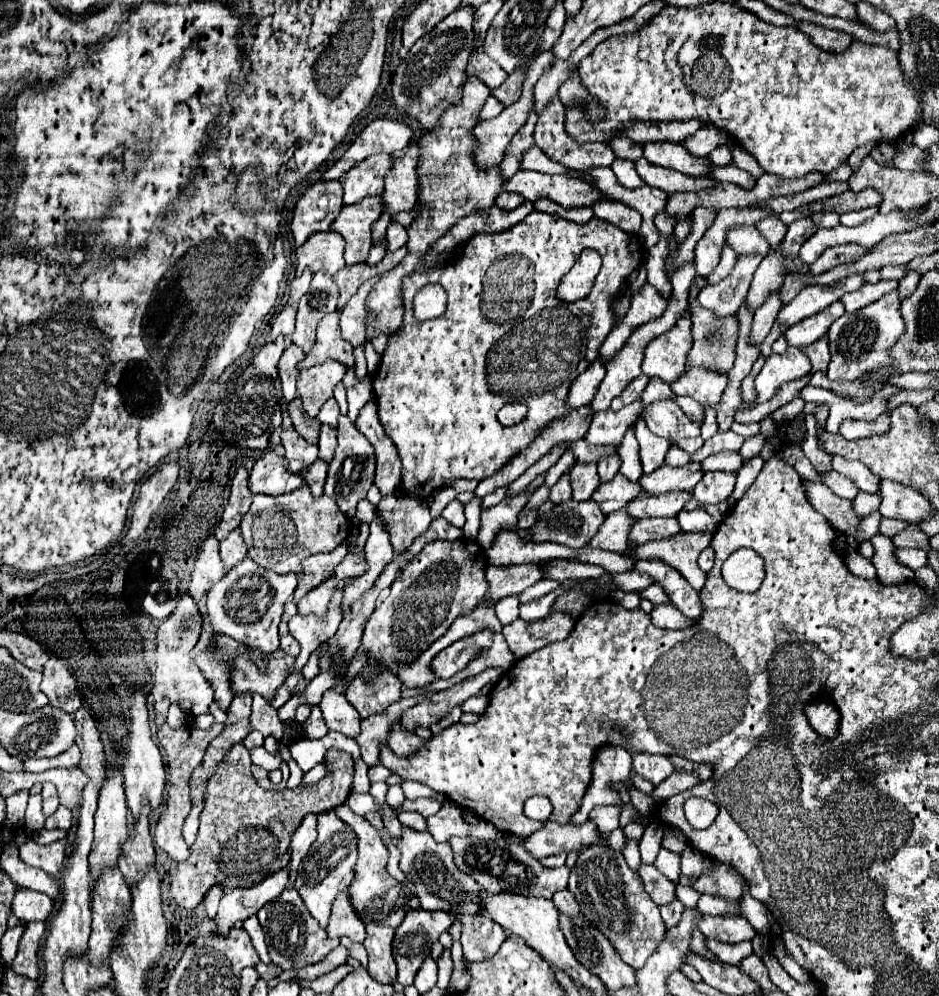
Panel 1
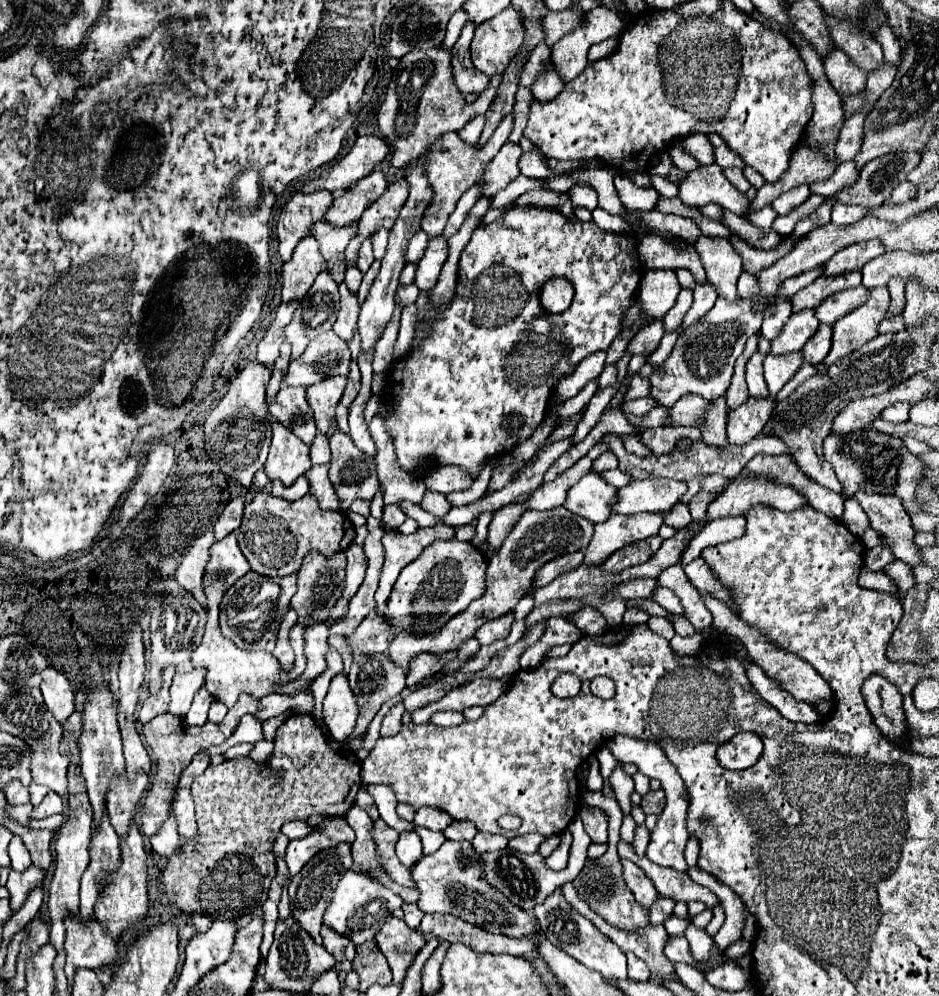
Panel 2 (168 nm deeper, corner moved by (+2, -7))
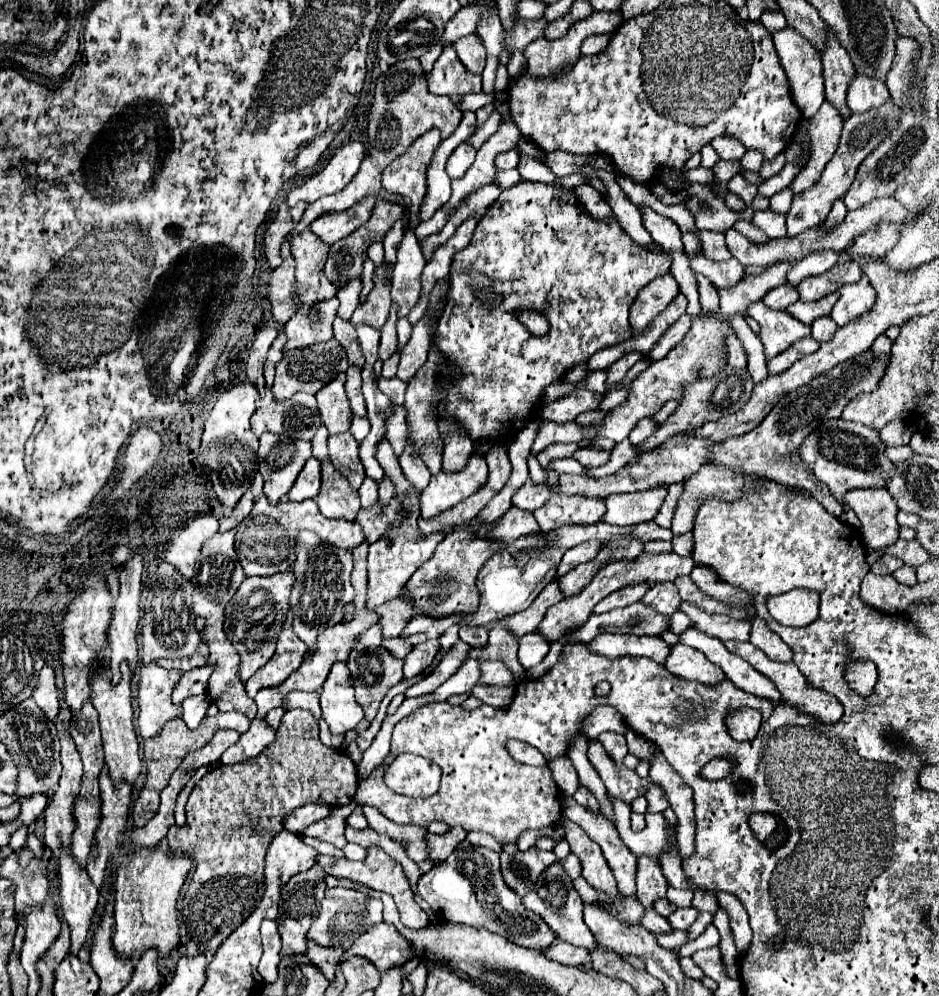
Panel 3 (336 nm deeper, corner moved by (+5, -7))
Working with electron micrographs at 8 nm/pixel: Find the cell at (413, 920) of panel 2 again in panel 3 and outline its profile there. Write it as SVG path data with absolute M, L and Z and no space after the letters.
M371 848L369 850L369 856L363 860L363 862L351 862L346 858L335 858L327 855L319 855L317 861L323 870L329 874L329 876L337 876L337 878L347 878L347 880L353 880L353 882L359 882L359 884L365 884L369 886L371 890L379 890L379 892L387 892L393 896L397 908L399 908L399 914L401 914L401 922L407 926L407 928L413 928L413 930L419 930L423 926L429 926L429 918L427 914L421 910L421 906L415 902L413 898L413 892L411 892L411 886L405 878L405 872L403 872L403 866L399 862L395 862L393 858L389 858L385 852L377 850L377 848Z

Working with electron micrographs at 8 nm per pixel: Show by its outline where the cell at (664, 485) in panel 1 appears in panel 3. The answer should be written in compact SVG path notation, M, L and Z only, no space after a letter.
M653 488L647 492L633 494L615 494L605 500L607 512L603 522L615 526L631 526L639 522L649 522L659 512L657 508L663 504L667 488Z

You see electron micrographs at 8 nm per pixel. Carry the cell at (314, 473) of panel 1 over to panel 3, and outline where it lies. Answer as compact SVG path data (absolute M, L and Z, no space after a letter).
M329 460L321 464L323 464L323 484L319 496L315 498L321 514L327 518L355 520L361 508L359 492L351 488L349 480Z

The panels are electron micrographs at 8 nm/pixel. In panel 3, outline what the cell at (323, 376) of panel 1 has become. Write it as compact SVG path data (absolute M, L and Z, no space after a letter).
M339 374L327 388L317 392L321 422L327 426L329 434L347 432L351 426L351 404L345 394L345 374Z

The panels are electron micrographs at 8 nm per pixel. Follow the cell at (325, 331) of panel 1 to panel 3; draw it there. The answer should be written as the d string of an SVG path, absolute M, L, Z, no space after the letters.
M335 340L321 342L315 346L307 346L307 348L299 348L299 350L289 350L283 354L281 362L275 368L277 370L275 382L271 386L273 398L289 400L297 392L317 394L323 386L327 386L331 380L335 380L337 374L347 372L347 368L349 368L349 364L347 364L347 356L343 352L343 346L339 346Z

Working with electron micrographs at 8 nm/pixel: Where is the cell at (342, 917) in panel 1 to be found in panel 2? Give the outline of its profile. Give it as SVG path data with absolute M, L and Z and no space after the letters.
M326 924L322 926L320 930L324 942L322 946L340 962L342 958L348 958L348 960L354 960L356 958L356 946L352 940L348 940L346 936L340 936L338 932L334 932L332 928L328 928Z

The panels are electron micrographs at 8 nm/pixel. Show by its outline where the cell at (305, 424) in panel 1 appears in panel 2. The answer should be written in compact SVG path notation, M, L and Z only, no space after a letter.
M286 386L278 392L274 402L270 402L268 410L298 438L302 438L306 444L312 444L316 436L316 426L314 426L310 406L306 404L304 392L306 392L304 388Z

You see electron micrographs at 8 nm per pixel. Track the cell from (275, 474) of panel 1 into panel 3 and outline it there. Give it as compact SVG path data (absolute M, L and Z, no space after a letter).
M309 458L303 472L299 474L295 486L289 492L289 500L301 502L307 498L315 498L321 488L321 462L317 458Z

